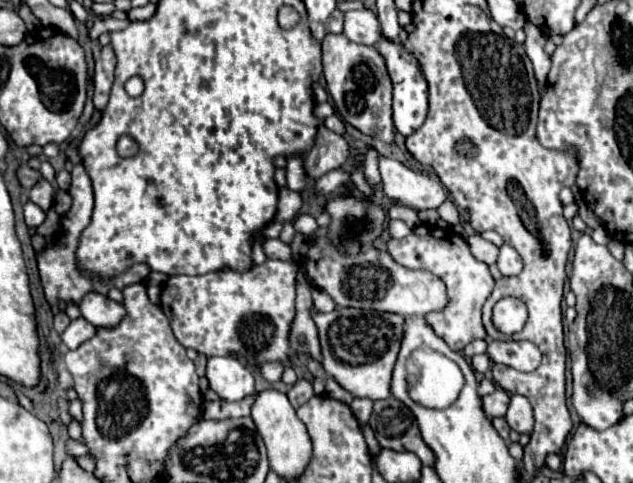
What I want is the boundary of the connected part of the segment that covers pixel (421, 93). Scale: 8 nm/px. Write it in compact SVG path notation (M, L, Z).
M381 37L379 43L377 43L377 51L385 59L389 77L393 81L393 121L395 121L395 129L401 135L409 137L411 133L415 133L425 123L425 117L427 117L427 111L429 111L429 85L427 85L427 79L425 79L419 63L417 63L417 59L413 57L413 53L409 53L403 47L401 41L391 41L391 39Z

